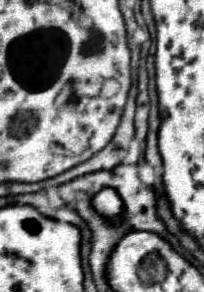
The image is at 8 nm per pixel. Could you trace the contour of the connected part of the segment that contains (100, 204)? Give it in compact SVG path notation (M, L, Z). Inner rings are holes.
M112 188L100 190L100 192L94 196L94 208L96 208L102 216L106 216L113 224L120 224L123 204L120 198L118 198L118 194L116 194Z

